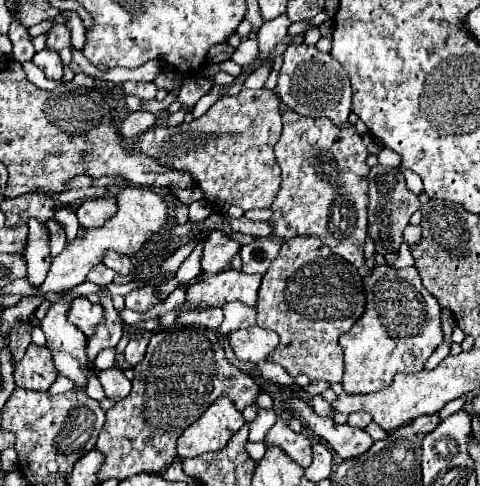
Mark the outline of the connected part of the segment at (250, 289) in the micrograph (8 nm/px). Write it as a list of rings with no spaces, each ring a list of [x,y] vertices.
[[[234,269],[220,271],[218,275],[204,275],[188,287],[186,303],[190,305],[190,311],[224,307],[224,303],[228,301],[242,301],[254,307],[258,299],[260,279],[262,275],[246,275]]]

